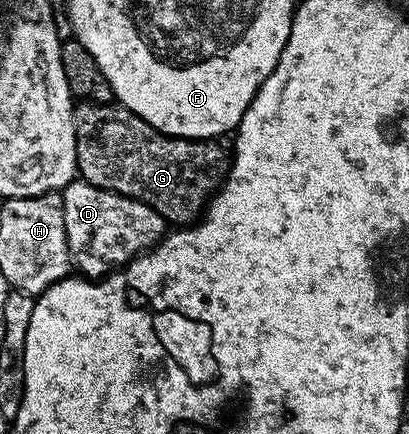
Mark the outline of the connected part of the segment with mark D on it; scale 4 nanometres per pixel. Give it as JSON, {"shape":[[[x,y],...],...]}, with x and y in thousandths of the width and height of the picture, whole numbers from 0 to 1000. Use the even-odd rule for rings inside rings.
{"shape":[[[181,415],[156,431],[152,454],[166,585],[176,592],[176,613],[218,643],[244,645],[276,618],[301,618],[333,588],[369,576],[406,537],[403,507],[377,479],[267,438],[242,438],[218,419]],[[203,567],[227,567],[235,576],[254,567],[254,576],[205,585]]]}

